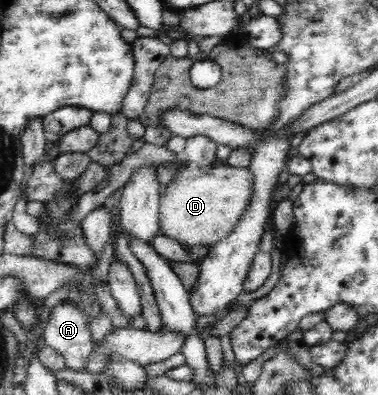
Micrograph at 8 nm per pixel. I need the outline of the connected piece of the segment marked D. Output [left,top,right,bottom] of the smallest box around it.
[159,163,253,246]

